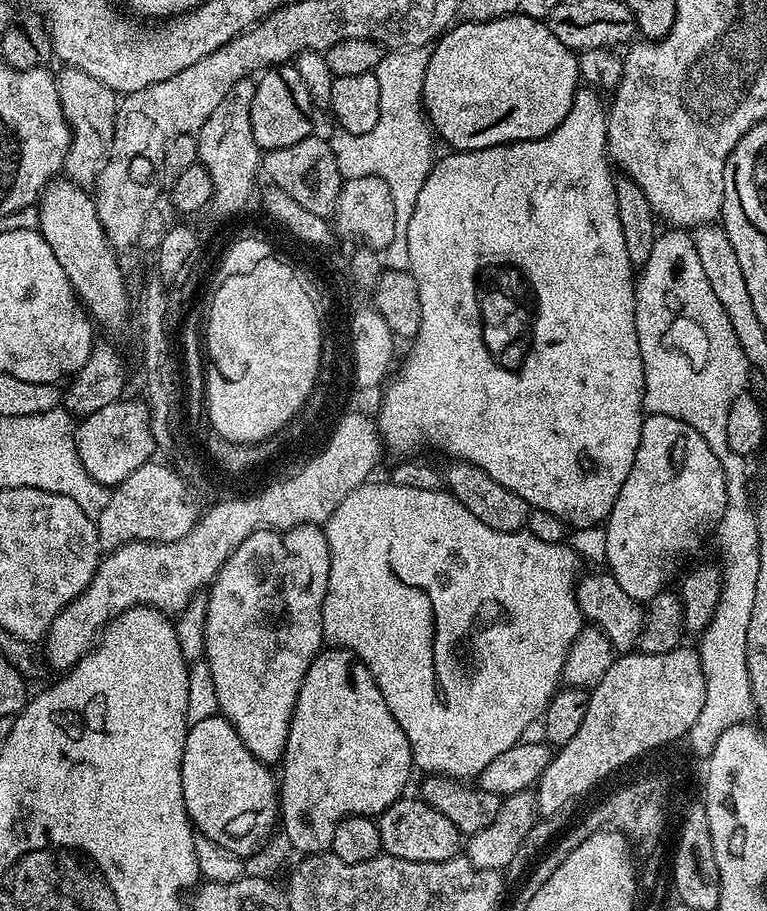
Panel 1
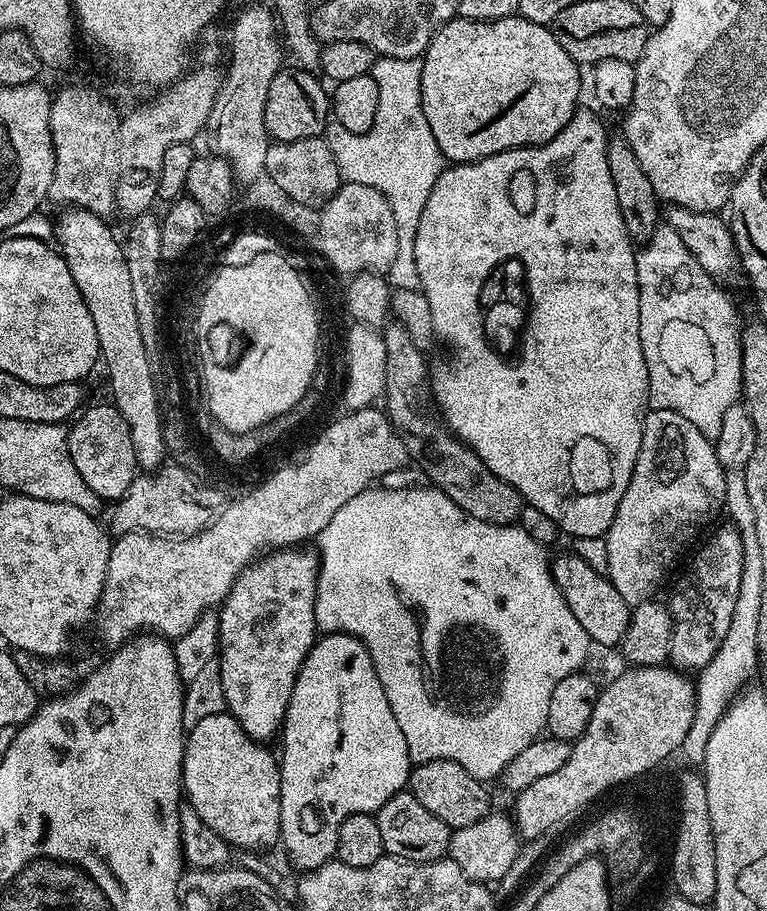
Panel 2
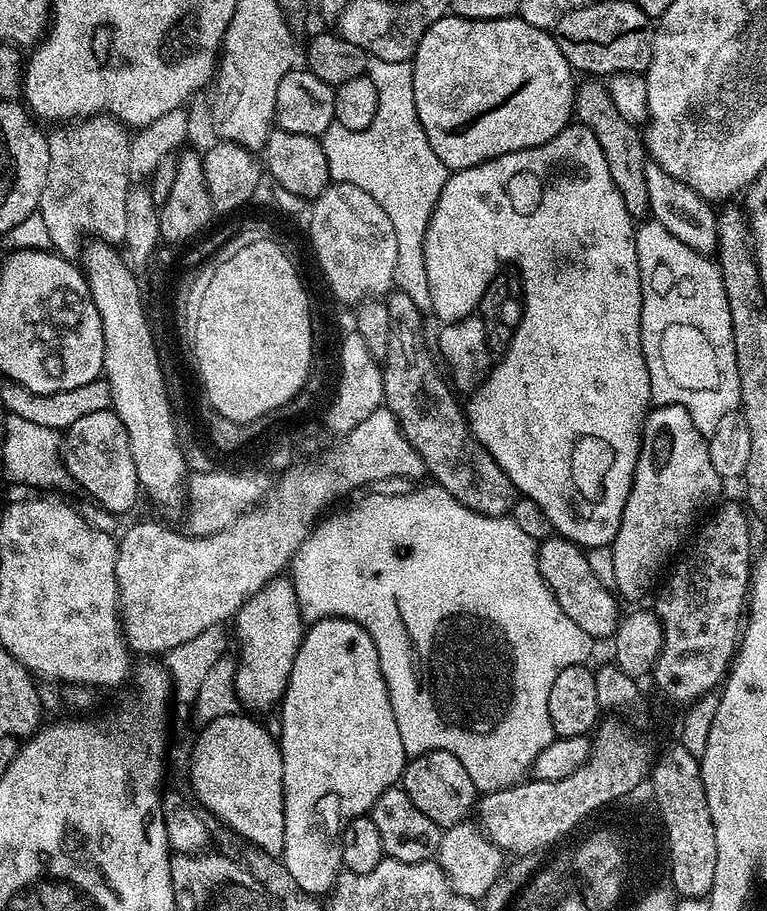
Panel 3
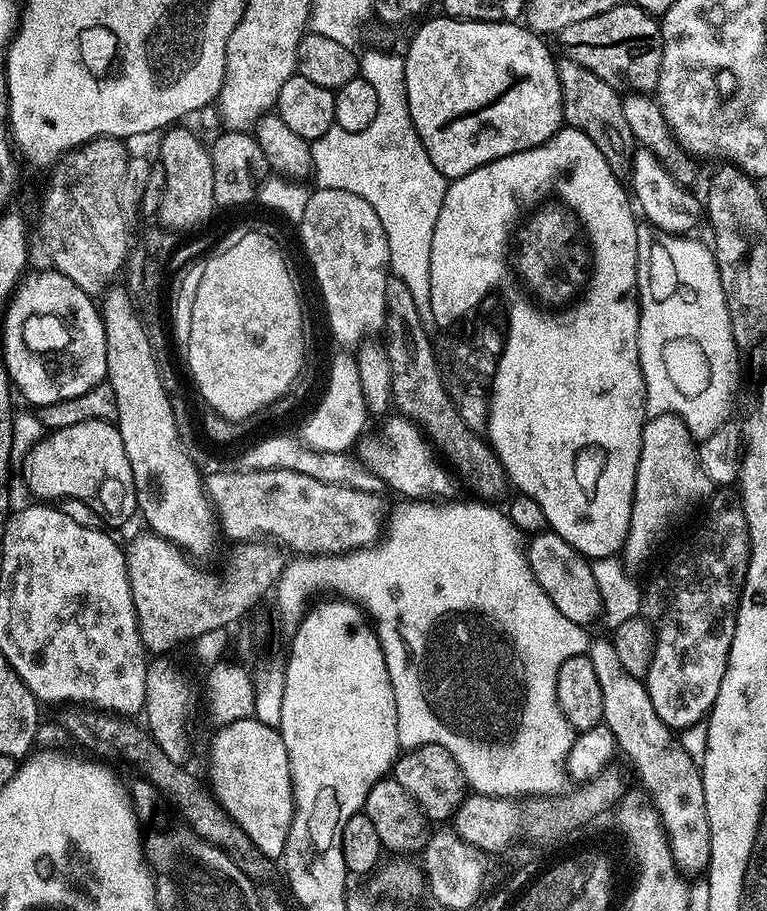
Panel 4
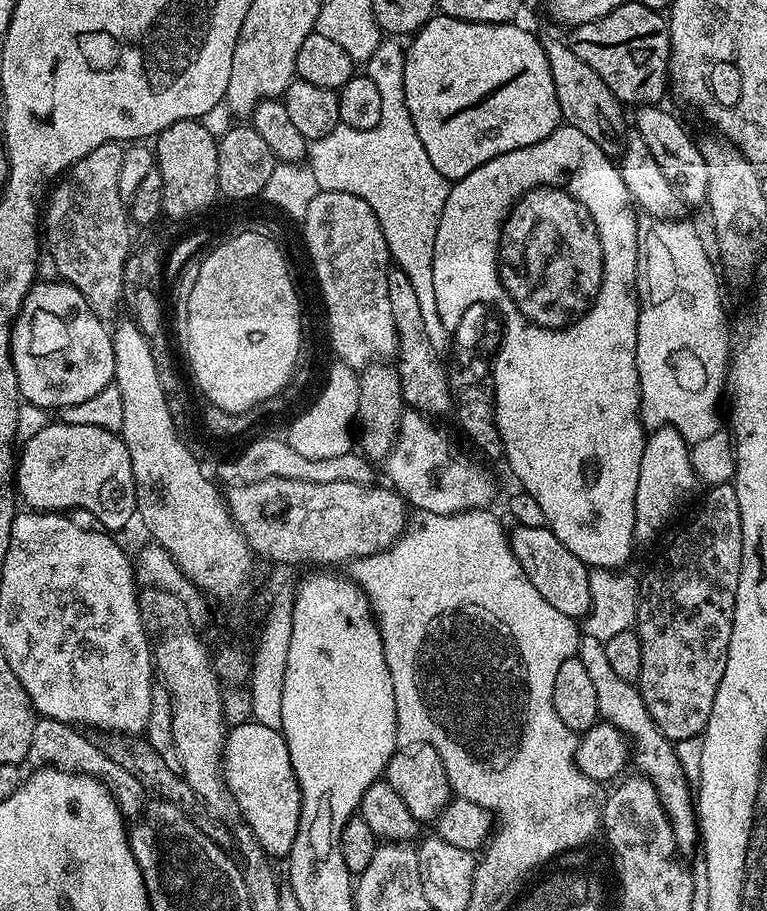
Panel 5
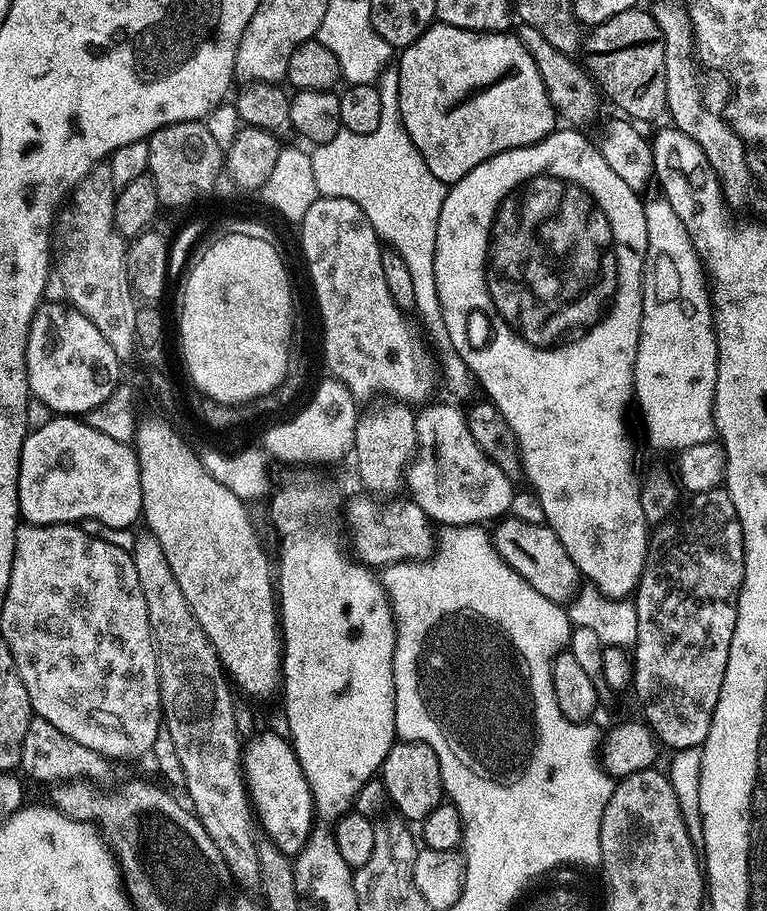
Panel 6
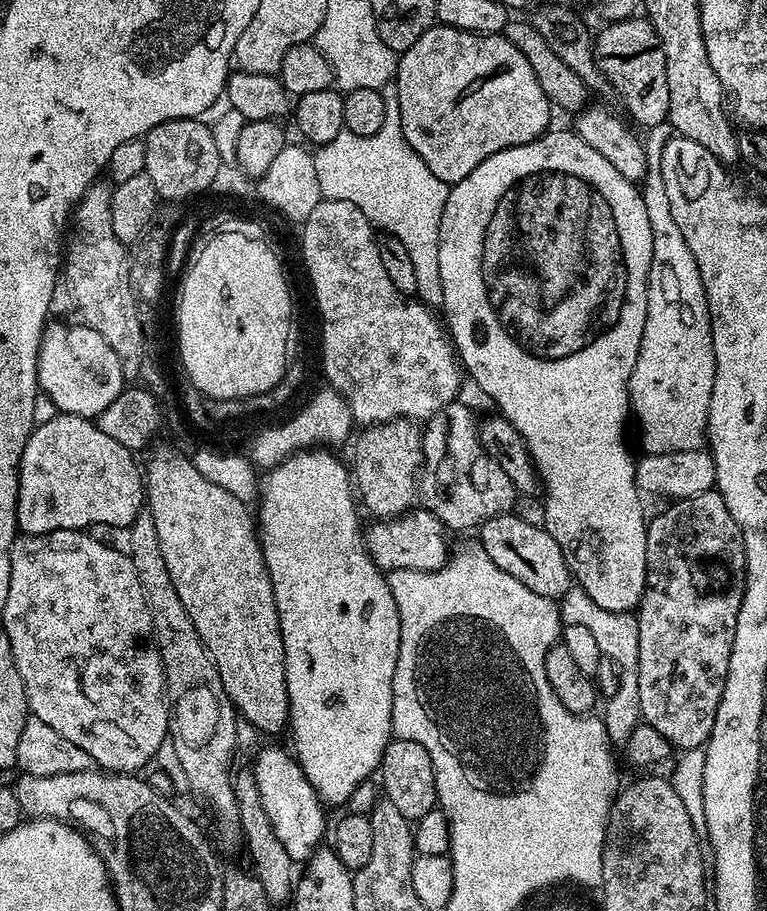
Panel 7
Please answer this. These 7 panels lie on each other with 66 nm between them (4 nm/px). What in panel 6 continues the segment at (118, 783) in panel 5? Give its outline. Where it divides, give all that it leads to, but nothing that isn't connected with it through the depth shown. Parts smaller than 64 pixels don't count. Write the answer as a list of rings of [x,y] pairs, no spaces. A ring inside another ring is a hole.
[[[39,718],[30,722],[26,730],[26,742],[22,742],[19,767],[19,771],[29,781],[41,780],[44,784],[52,785],[57,782],[91,782],[97,786],[108,786],[111,785],[108,783],[112,780],[112,768],[113,761],[107,756],[81,746],[79,742],[74,742],[74,738],[66,738],[66,734],[50,726],[50,722]]]

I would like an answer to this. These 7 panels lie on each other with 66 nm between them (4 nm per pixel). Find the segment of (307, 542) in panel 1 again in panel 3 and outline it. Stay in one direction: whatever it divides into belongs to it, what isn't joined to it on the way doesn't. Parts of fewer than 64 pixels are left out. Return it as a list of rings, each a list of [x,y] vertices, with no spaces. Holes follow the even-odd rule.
[[[275,578],[266,582],[236,612],[235,624],[234,640],[240,643],[240,654],[234,686],[239,703],[252,714],[268,712],[272,707],[273,711],[283,701],[290,670],[294,670],[294,658],[306,631],[306,621],[296,606],[291,579]]]

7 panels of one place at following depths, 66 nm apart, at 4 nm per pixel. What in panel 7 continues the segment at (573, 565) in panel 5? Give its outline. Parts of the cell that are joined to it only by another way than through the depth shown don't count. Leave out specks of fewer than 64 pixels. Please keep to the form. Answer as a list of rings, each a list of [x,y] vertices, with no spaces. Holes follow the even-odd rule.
[[[500,513],[479,529],[480,546],[500,569],[522,582],[540,597],[560,600],[572,588],[572,575],[558,542],[543,526],[520,520],[513,513]],[[481,531],[481,532],[480,532]]]

